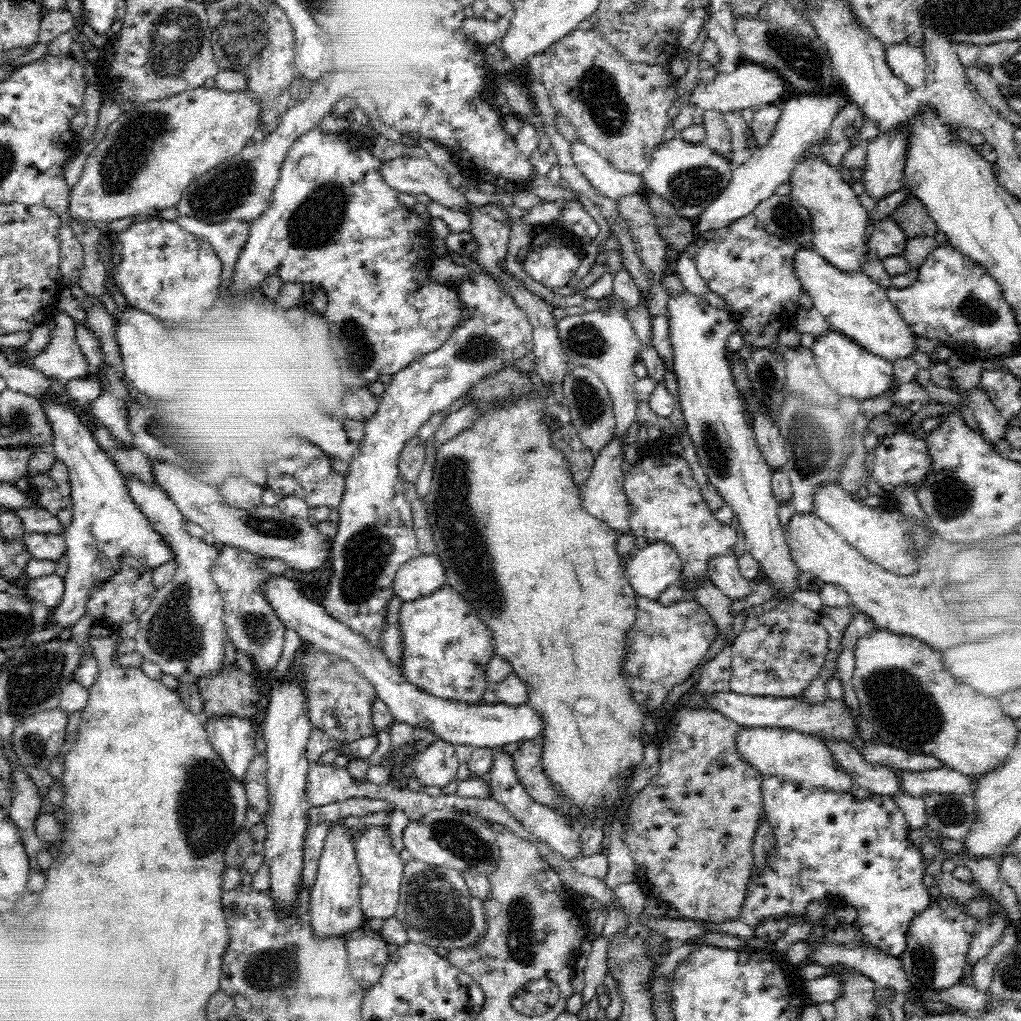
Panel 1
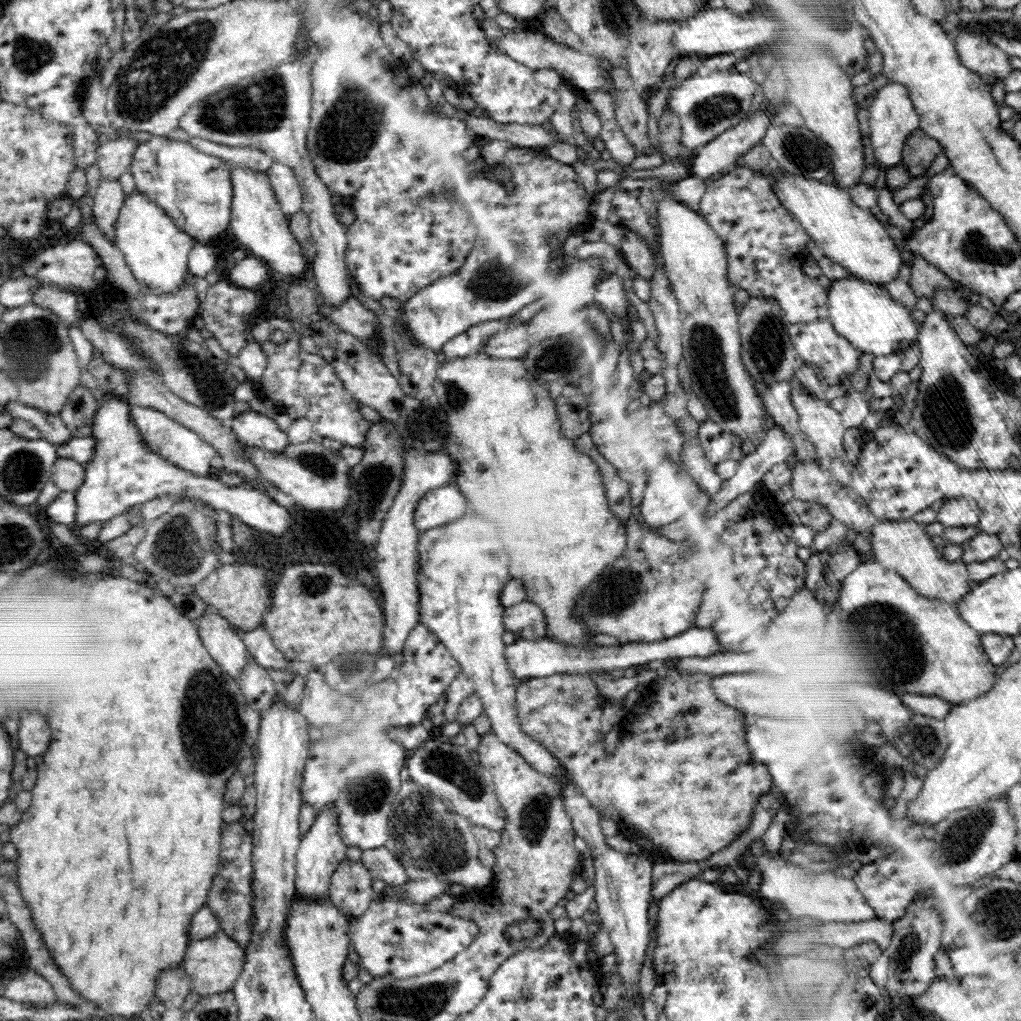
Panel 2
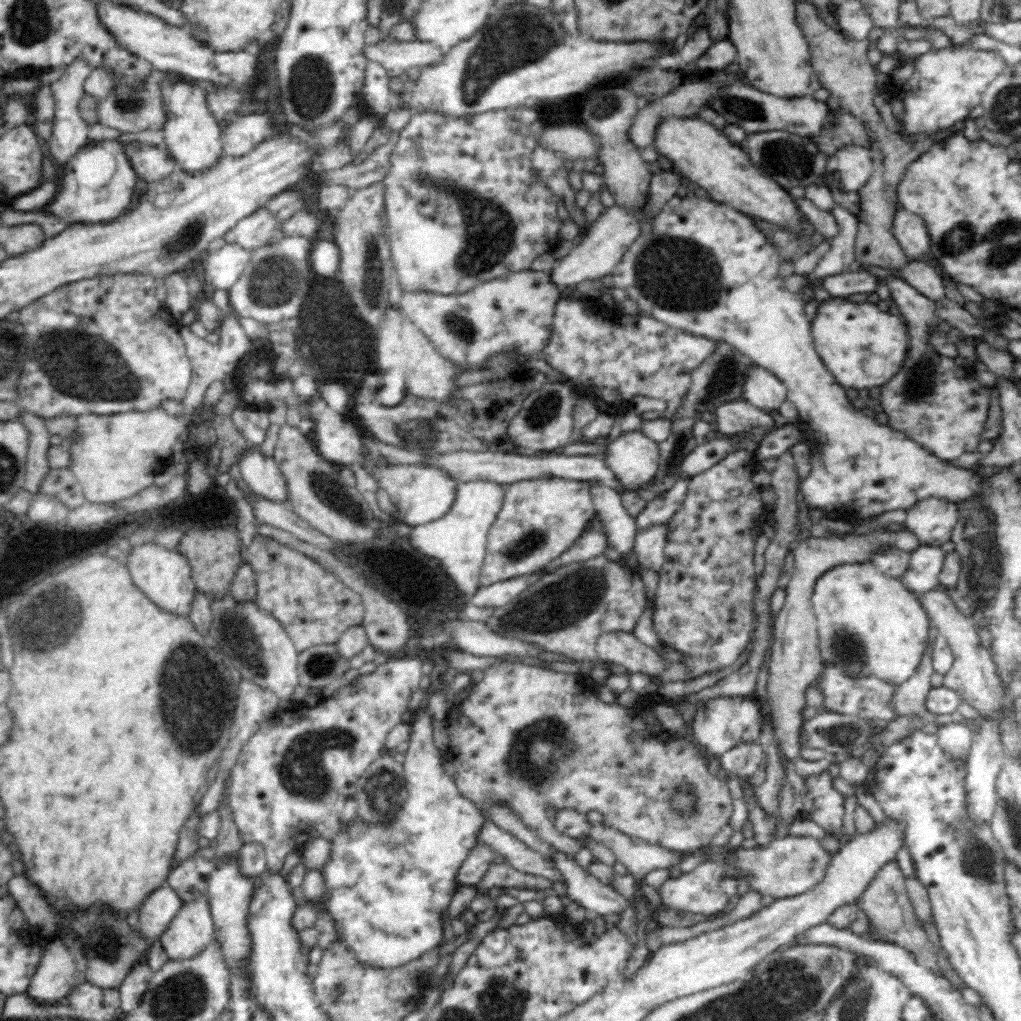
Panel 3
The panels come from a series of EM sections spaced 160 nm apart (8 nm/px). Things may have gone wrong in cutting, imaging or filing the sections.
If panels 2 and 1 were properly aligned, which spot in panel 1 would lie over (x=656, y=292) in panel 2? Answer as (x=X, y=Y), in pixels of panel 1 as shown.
(x=652, y=364)

